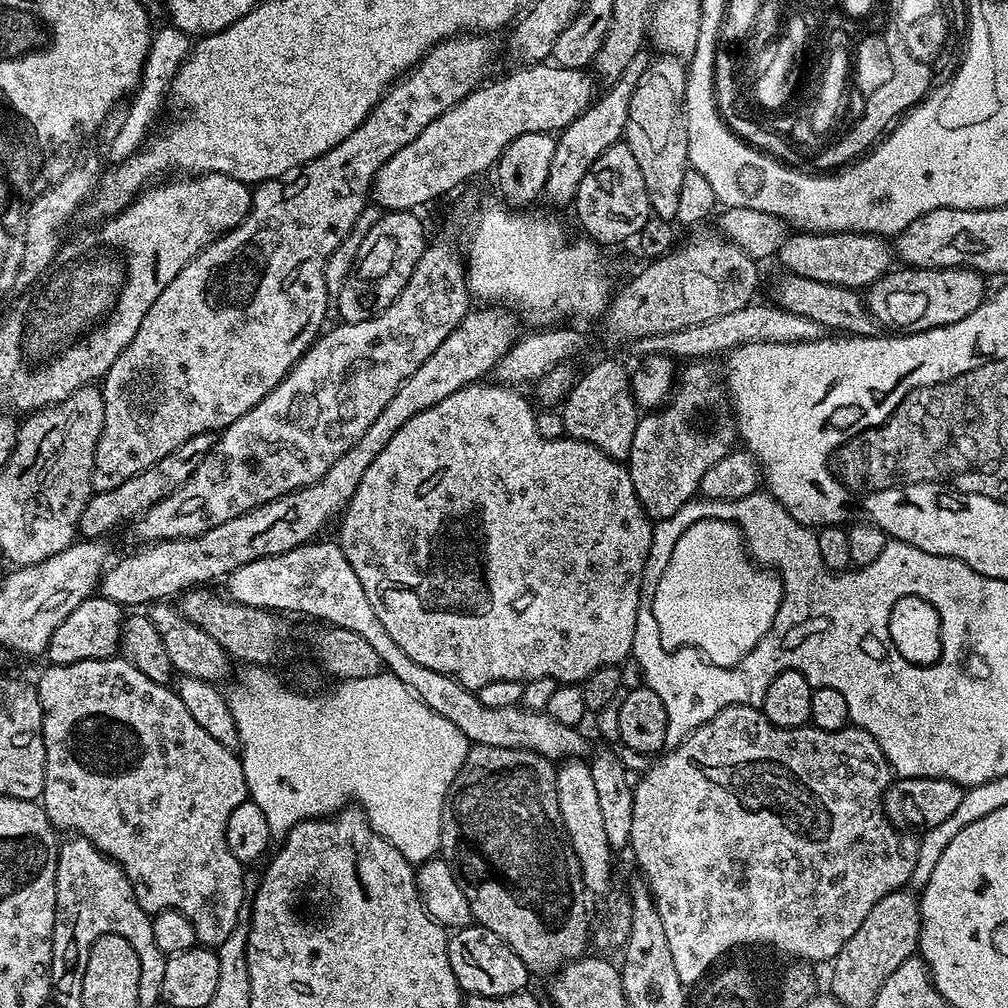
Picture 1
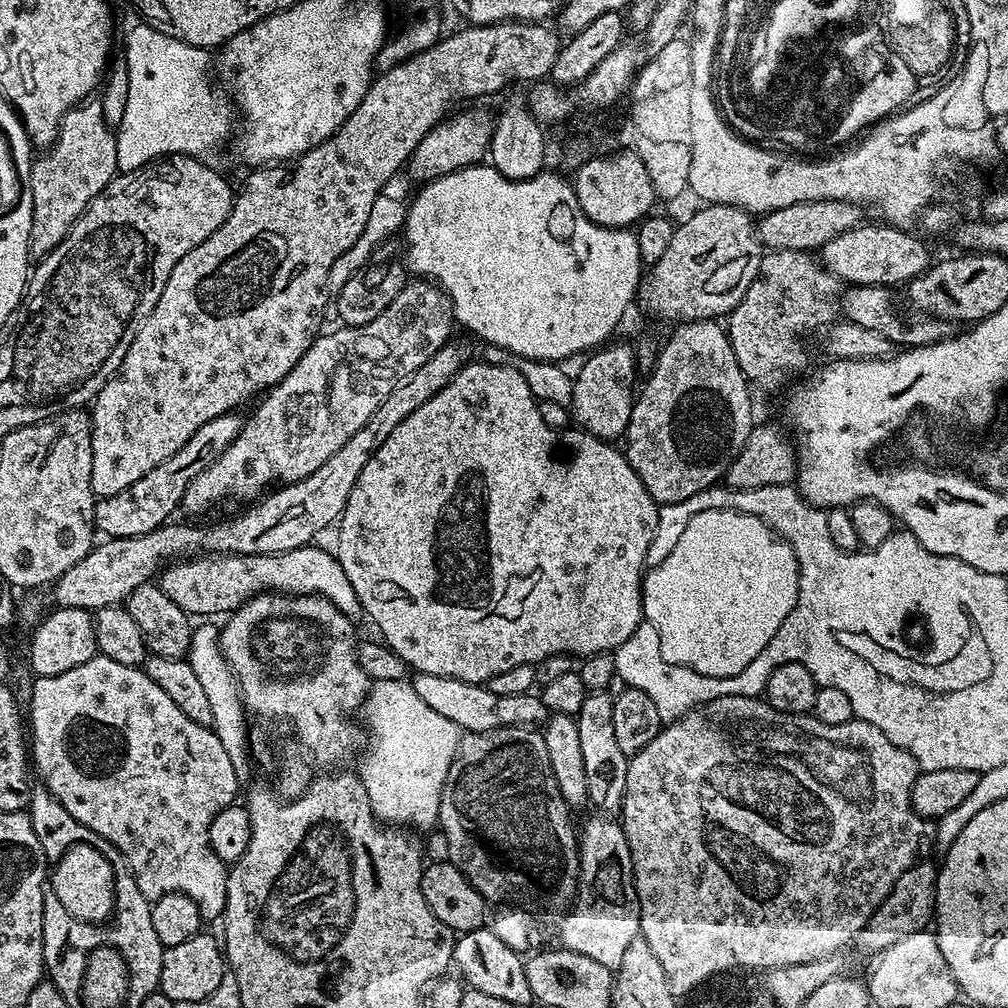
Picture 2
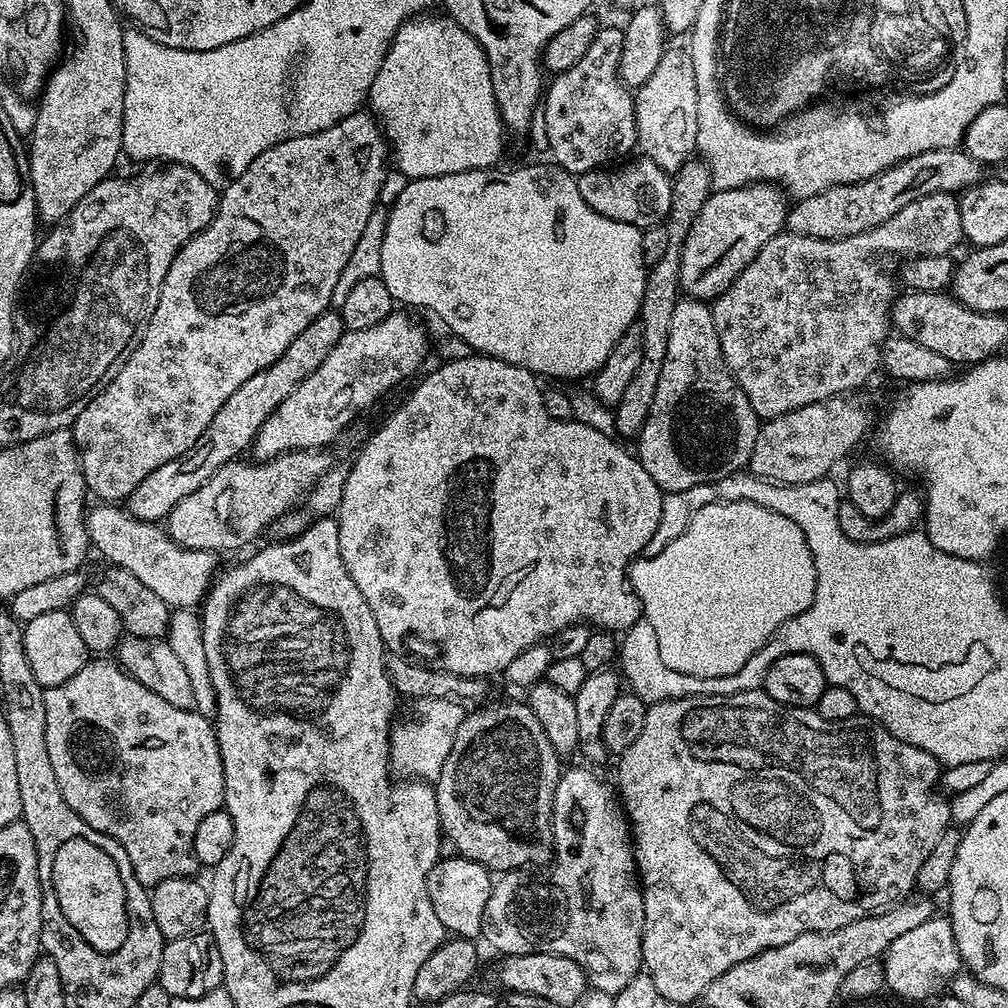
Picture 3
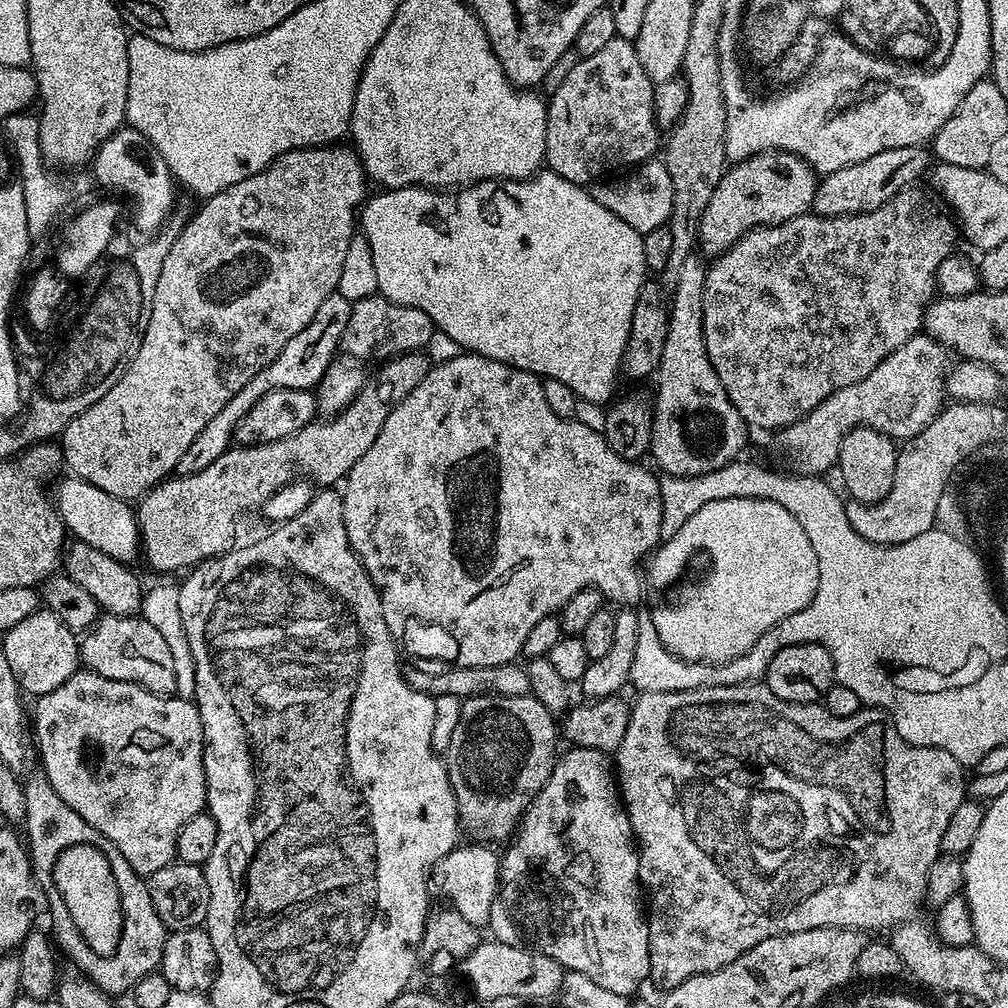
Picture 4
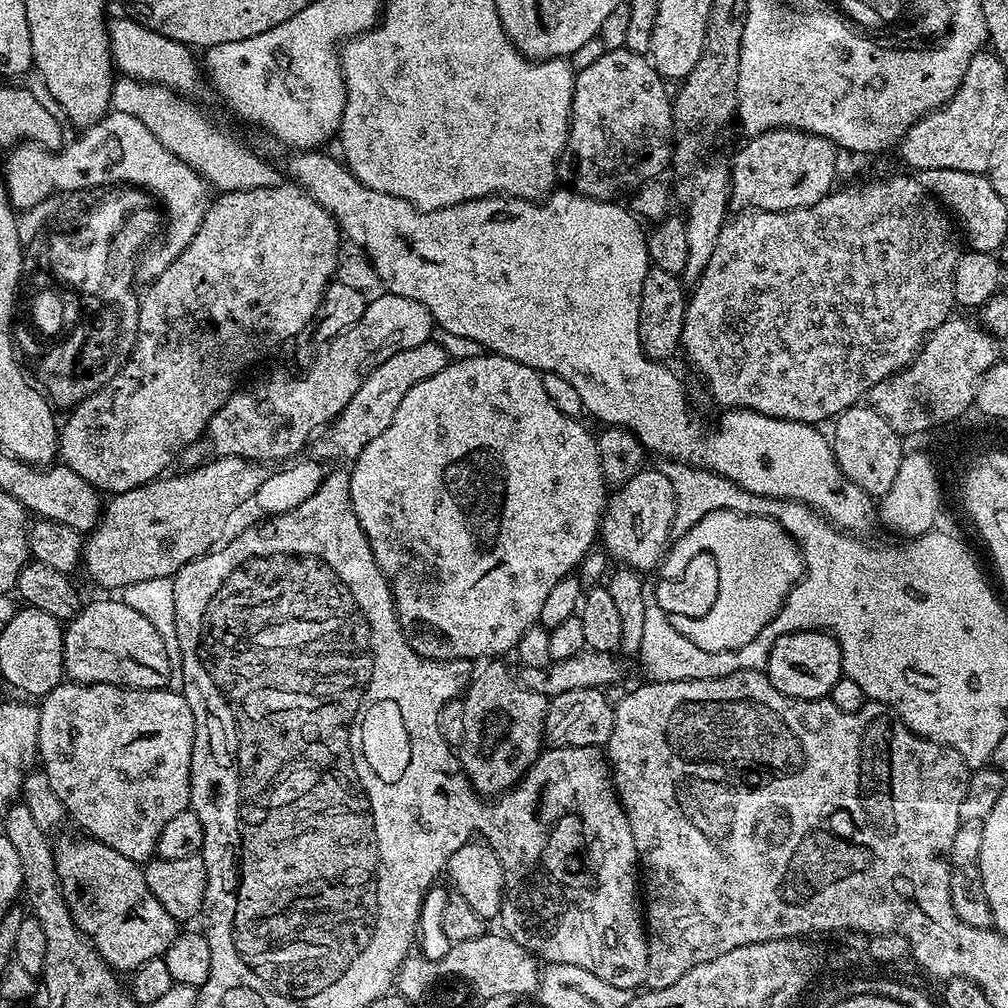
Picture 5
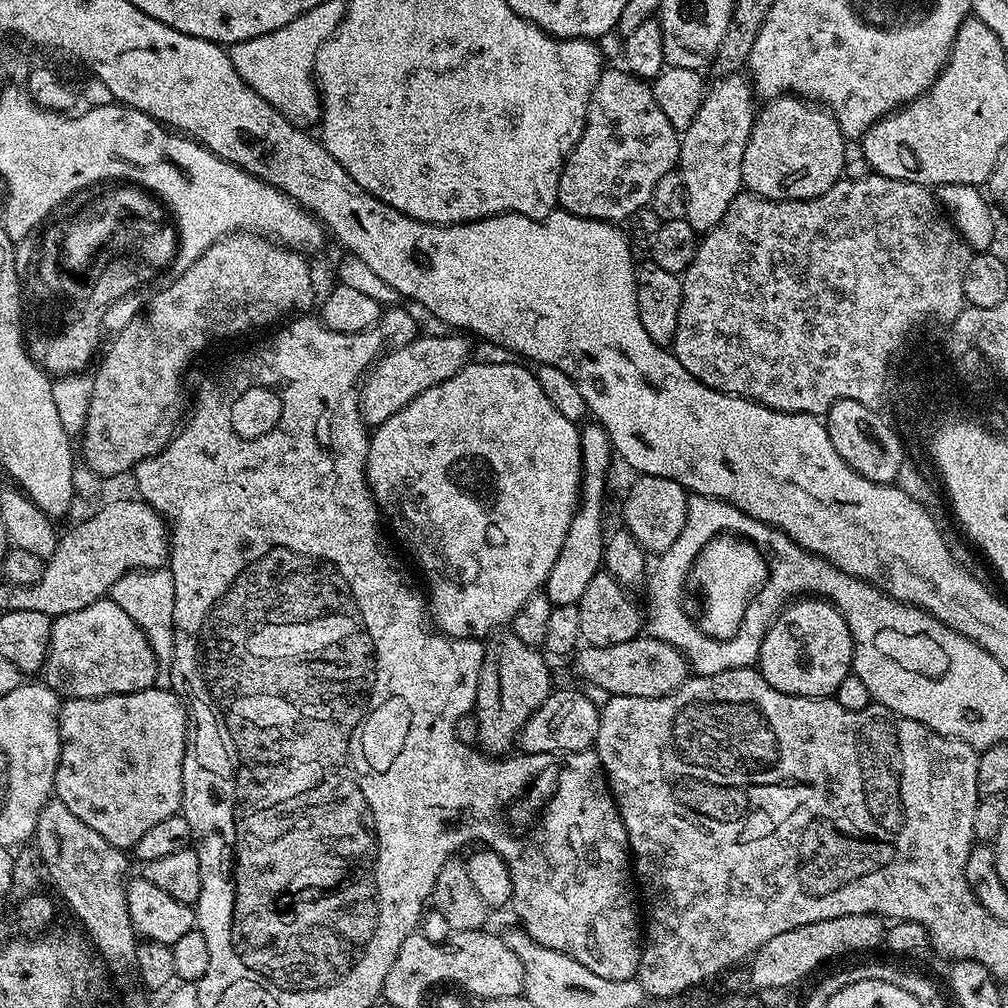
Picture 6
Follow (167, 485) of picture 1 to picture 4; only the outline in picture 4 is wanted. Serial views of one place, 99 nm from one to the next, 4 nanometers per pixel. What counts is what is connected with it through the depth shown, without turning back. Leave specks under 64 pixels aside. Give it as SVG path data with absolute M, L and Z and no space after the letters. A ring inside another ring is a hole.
M334 291L329 294L326 302L318 306L310 326L305 326L299 334L294 334L294 338L290 338L290 342L282 346L282 354L278 354L278 358L274 358L270 366L258 370L258 374L254 374L254 378L250 378L250 382L246 382L246 386L242 386L242 390L238 390L238 394L234 394L234 398L230 398L230 402L226 402L226 406L222 406L222 410L214 414L214 418L210 418L206 430L202 430L198 438L194 438L194 446L190 446L186 454L182 454L179 475L190 476L200 470L206 470L206 466L210 466L214 458L218 458L233 447L237 426L266 394L278 390L306 392L315 389L334 362L335 356L332 355L337 355L340 339L346 330L346 322L350 322L352 305L353 301L342 298L340 292Z

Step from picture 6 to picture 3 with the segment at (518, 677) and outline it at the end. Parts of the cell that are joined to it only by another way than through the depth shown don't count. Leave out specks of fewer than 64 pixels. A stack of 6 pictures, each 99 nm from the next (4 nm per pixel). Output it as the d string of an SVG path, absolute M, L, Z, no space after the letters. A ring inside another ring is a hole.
M527 703L520 704L494 704L490 708L480 706L477 712L469 711L464 717L462 726L458 726L458 734L454 734L454 746L450 746L450 754L446 754L446 762L442 766L440 775L435 777L434 787L436 801L438 802L438 814L440 815L440 831L453 844L455 851L468 860L478 862L493 874L503 874L517 870L528 870L531 864L551 865L554 859L554 847L552 845L552 807L554 806L554 794L560 781L562 771L561 757L557 756L550 738L542 731L542 722L529 708Z

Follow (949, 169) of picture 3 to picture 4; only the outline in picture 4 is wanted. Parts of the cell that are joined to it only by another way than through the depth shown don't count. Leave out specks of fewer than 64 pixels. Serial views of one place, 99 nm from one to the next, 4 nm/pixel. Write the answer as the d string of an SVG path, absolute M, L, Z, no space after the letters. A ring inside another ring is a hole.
M915 144L914 146L898 146L890 150L882 150L866 162L858 162L850 166L842 166L842 170L827 173L817 183L816 193L811 211L817 216L857 216L870 210L878 210L894 194L904 188L913 187L917 182L929 175L930 152L927 147Z

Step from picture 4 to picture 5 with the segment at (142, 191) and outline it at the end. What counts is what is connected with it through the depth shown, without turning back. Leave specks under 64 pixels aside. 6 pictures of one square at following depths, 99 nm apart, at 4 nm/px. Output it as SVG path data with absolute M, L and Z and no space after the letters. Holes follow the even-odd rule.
M115 110L109 111L96 124L83 129L73 144L65 143L59 151L39 144L18 143L7 154L3 187L8 189L8 201L13 209L25 210L38 206L57 193L83 193L116 186L128 178L140 179L140 184L152 184L164 192L168 204L168 251L175 254L186 250L190 238L202 226L202 218L210 205L209 185L182 158L170 154L162 143L140 122Z

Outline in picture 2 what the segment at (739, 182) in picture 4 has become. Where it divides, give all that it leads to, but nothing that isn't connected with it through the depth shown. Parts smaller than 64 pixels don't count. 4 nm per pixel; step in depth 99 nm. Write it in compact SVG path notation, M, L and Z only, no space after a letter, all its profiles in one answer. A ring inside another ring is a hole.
M704 204L689 220L676 224L666 254L641 279L638 304L650 315L671 322L727 317L760 272L761 255L758 228L749 213L729 204Z

